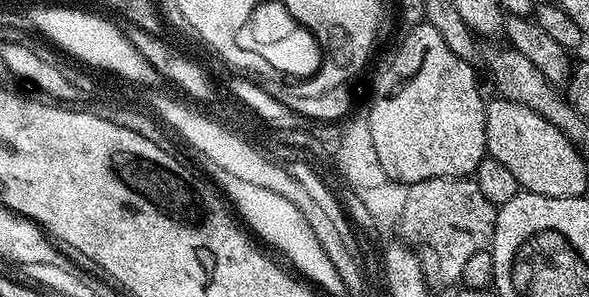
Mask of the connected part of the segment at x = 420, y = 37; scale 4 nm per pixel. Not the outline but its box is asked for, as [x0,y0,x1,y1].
[366,21,486,185]

